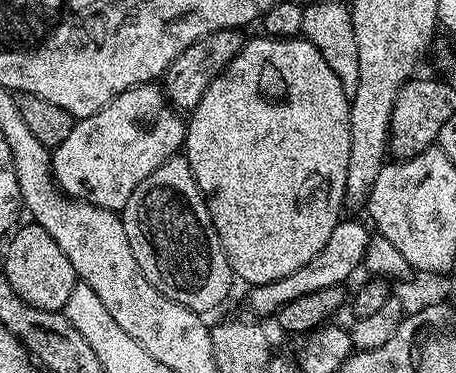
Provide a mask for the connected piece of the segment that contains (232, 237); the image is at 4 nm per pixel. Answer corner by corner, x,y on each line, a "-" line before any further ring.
259,34
245,39
240,53
214,79
202,94
196,108
191,109
184,129
184,146
182,155
188,159
190,170
194,174
194,182
198,182
198,190
204,196
206,206
210,210
210,218
214,222
214,230
220,239
222,250
232,267
233,277
237,281
245,280
248,286
278,282
278,278
286,278
286,274
294,274
298,266
306,266
326,246
326,238
334,230
334,226
342,219
340,207
346,204
346,174
350,166
350,110
352,105
342,82
338,82
338,74
330,70
326,58
318,52
309,40
303,38
285,38

